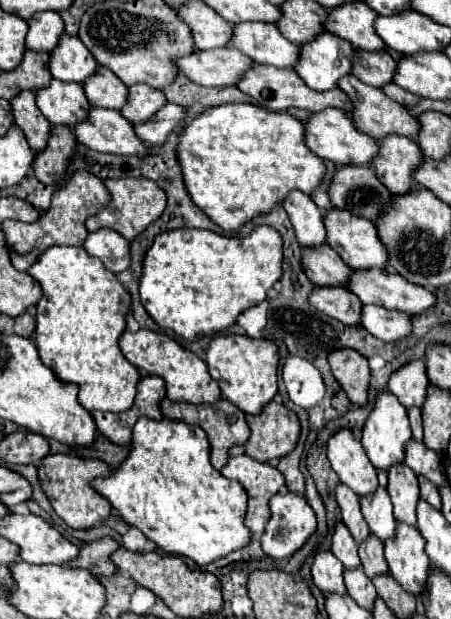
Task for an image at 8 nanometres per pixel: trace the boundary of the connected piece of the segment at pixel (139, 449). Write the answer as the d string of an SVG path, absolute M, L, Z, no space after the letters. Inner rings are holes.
M140 416L138 422L136 422L134 428L132 428L132 442L130 442L130 444L132 444L132 450L130 450L128 458L126 458L118 468L114 468L114 472L110 472L108 476L94 478L94 480L90 482L90 486L94 486L94 490L98 490L98 494L102 494L102 496L110 502L112 510L114 510L126 524L130 524L130 526L142 530L142 534L144 534L148 540L152 540L152 542L156 544L156 548L164 550L166 554L176 554L176 556L192 558L192 560L194 560L196 564L200 564L200 566L210 564L210 562L218 560L218 558L222 558L222 556L226 556L226 554L230 554L230 552L234 552L234 550L240 550L240 548L244 548L244 546L250 542L250 530L246 530L246 526L242 524L242 522L244 522L244 514L246 514L246 492L242 490L242 486L238 486L238 482L224 478L216 468L210 466L210 442L208 442L208 438L206 438L206 432L204 432L200 426L196 426L196 424L186 424L186 422L182 422L182 420L170 420L170 418L152 420L152 418Z

